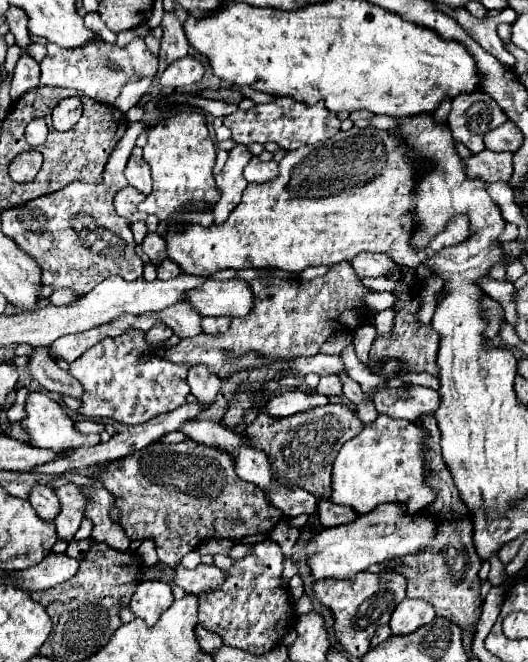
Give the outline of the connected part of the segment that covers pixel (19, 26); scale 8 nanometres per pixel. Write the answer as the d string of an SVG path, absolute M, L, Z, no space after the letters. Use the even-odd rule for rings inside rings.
M8 9L6 13L6 23L10 27L10 31L16 37L16 45L18 47L26 47L30 43L30 35L28 35L28 17L22 9Z

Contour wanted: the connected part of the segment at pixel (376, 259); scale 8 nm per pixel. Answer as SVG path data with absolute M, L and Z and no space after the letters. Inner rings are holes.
M361 253L352 259L352 265L360 278L386 276L391 271L391 259L380 253Z

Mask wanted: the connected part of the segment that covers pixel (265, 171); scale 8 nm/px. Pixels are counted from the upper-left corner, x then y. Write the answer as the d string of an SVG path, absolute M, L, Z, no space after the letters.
M254 157L248 167L244 169L244 177L248 181L254 181L254 183L264 183L264 181L272 181L278 177L278 163L276 161L268 161L268 163L262 163L258 157Z

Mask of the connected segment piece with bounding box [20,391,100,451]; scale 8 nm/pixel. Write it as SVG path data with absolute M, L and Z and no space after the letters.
M30 391L26 397L26 417L20 421L24 433L30 439L30 445L44 447L44 449L54 449L54 451L66 451L66 449L76 449L76 447L90 447L100 443L100 435L80 435L74 429L74 421L66 415L60 403L50 399L42 391Z

